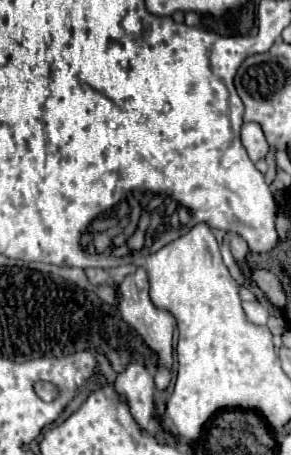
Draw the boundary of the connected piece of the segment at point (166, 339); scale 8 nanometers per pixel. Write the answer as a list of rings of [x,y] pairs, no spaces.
[[[137,268],[133,274],[127,274],[123,278],[123,282],[119,284],[119,296],[117,296],[117,308],[123,316],[123,320],[127,324],[131,324],[141,338],[159,354],[159,368],[155,374],[155,414],[163,418],[165,414],[165,388],[169,386],[171,380],[171,372],[169,366],[173,362],[173,348],[171,348],[171,340],[173,340],[173,328],[175,328],[175,320],[169,312],[159,310],[153,306],[153,302],[149,300],[149,282],[147,282],[147,272],[145,268]]]

